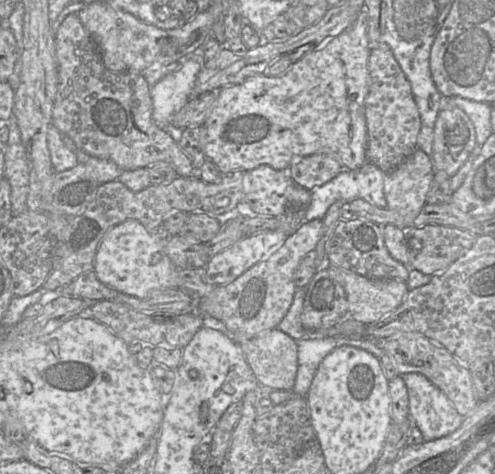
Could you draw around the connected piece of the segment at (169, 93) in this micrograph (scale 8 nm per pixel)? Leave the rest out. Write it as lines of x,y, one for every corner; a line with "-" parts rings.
198,47
179,69
167,74
150,89
152,118
161,129
169,129
172,116
190,99
197,75
204,65
204,52

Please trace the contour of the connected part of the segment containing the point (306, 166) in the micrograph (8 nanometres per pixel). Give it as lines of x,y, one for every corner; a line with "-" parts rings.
318,153
295,160
288,173
296,185
310,191
334,178
342,169
342,165
335,157

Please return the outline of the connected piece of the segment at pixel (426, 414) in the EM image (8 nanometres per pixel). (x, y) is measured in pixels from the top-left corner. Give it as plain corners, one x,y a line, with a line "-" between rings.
420,373
402,376
407,388
409,417
425,442
444,437
450,429
458,429
464,417
449,398

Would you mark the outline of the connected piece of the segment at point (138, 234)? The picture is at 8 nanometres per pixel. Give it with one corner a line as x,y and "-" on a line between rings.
125,220
109,229
102,238
95,255
94,272
105,285
140,299
153,292
177,288
179,269
171,262
164,246
139,221

